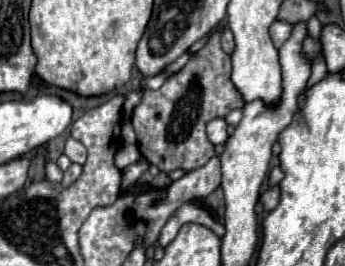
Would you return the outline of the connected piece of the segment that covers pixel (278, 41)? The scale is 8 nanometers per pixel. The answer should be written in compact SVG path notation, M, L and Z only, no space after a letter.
M276 20L276 22L270 26L270 38L272 38L274 46L280 48L280 46L288 40L290 32L292 32L292 26L290 26L288 22L280 22L280 20Z

